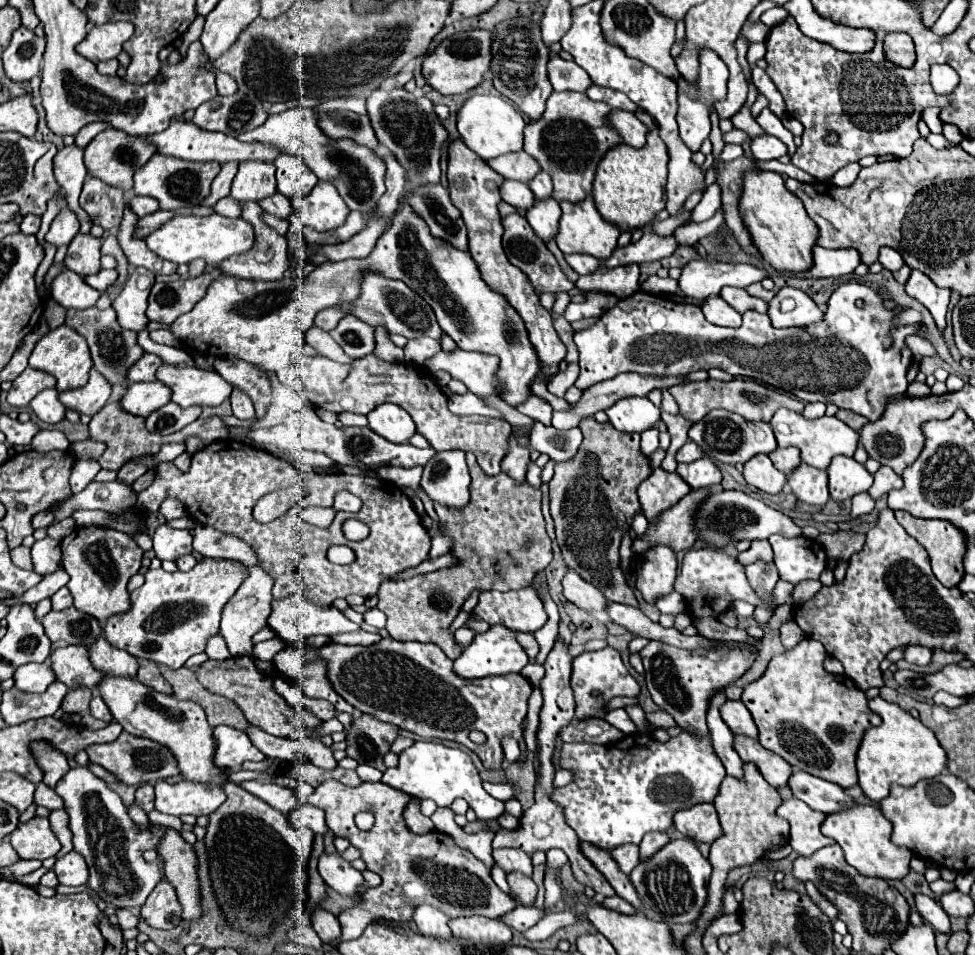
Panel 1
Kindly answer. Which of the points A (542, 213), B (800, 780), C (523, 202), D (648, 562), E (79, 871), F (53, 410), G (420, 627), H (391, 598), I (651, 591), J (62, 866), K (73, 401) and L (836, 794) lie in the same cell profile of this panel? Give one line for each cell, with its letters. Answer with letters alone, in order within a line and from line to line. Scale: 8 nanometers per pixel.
A
B L
C
D I
E J
F
G H
K

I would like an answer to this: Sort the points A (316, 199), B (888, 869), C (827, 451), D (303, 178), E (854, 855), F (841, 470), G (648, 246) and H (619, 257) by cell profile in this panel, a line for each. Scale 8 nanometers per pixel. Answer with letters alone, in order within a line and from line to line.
A
B E
C
D
F
G H

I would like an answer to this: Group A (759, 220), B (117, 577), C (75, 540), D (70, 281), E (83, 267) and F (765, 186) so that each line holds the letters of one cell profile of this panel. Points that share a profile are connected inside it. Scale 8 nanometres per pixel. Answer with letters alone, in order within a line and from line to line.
A F
B C
D
E

